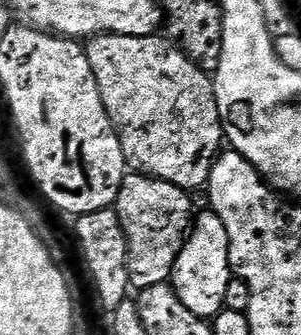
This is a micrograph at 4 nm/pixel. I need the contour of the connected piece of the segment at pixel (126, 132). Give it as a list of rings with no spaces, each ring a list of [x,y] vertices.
[[[108,32],[106,36],[92,37],[84,50],[91,62],[103,106],[117,132],[126,165],[134,173],[154,176],[156,180],[166,180],[186,190],[204,189],[213,163],[223,148],[221,115],[210,73],[194,64],[172,39],[161,34],[124,36]]]

